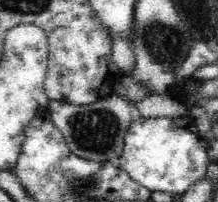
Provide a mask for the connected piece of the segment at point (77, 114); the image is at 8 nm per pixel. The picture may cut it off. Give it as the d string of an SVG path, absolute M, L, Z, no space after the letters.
M115 92L86 106L73 105L53 99L48 99L45 106L57 129L64 134L65 142L73 154L86 159L108 160L117 167L120 167L118 158L122 153L126 130L134 118L131 108L132 104Z

